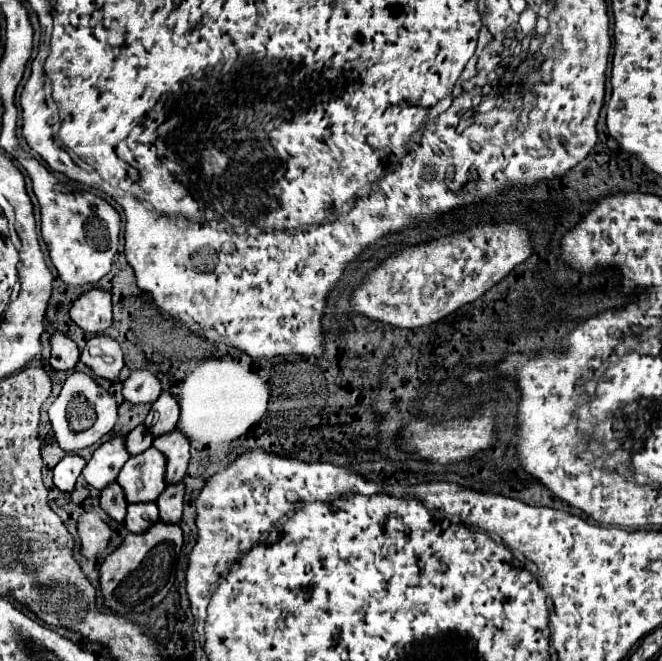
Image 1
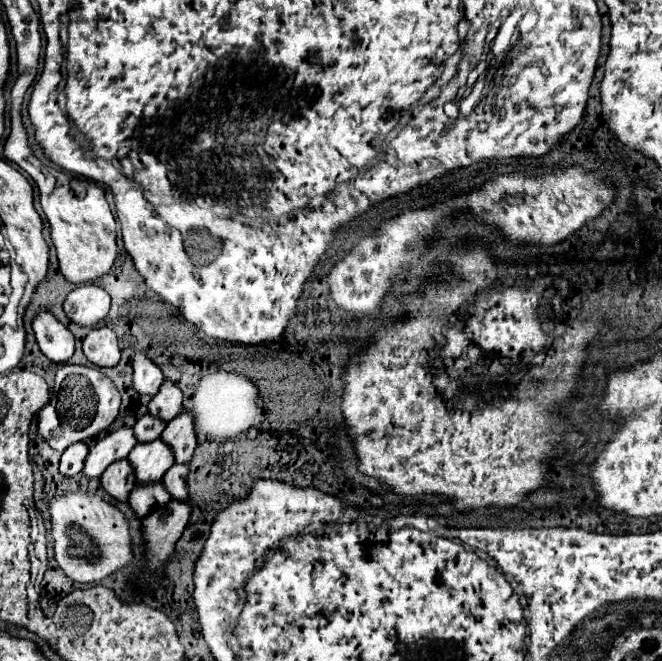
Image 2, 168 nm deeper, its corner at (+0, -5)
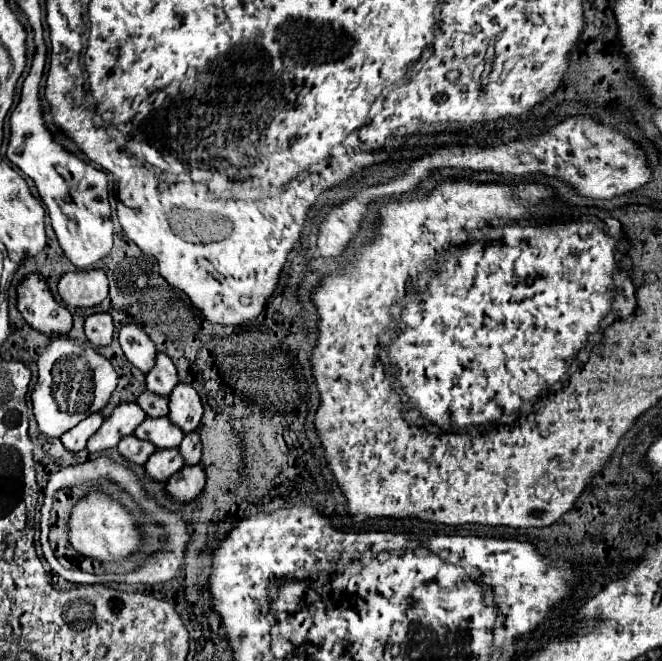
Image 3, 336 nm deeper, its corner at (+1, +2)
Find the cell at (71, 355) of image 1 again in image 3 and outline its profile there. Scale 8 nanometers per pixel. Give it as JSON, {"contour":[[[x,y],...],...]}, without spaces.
{"contour":[[[37,272],[27,274],[17,286],[17,310],[39,332],[67,334],[71,330],[71,312],[53,298],[45,278]]]}

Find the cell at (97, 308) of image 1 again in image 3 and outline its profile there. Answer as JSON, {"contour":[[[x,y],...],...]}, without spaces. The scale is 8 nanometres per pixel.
{"contour":[[[101,268],[65,272],[59,280],[59,296],[67,306],[89,308],[107,298],[107,276]]]}

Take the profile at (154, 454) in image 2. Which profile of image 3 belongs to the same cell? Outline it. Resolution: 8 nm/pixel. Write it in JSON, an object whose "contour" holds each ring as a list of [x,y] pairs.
{"contour":[[[147,416],[143,420],[143,424],[139,424],[139,428],[135,428],[133,434],[141,440],[153,442],[155,448],[177,448],[185,436],[181,428],[175,428],[175,424],[171,424],[171,420],[167,420],[167,416],[163,416],[163,418]]]}

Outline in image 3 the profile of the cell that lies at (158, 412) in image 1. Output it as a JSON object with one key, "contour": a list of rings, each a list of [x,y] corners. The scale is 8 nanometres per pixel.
{"contour":[[[157,352],[155,364],[153,364],[151,372],[145,374],[145,380],[147,380],[147,390],[161,394],[161,396],[169,396],[173,386],[179,382],[177,370],[175,370],[171,358],[163,352]]]}

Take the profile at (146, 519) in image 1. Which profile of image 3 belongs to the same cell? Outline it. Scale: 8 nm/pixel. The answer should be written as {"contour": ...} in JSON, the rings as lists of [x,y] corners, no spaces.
{"contour":[[[167,448],[167,450],[157,450],[151,454],[147,460],[147,474],[155,480],[169,480],[181,466],[183,466],[183,456],[179,456],[177,448]]]}

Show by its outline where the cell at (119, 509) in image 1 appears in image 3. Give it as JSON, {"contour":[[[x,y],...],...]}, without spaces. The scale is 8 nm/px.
{"contour":[[[125,436],[119,442],[119,452],[121,456],[125,456],[127,460],[135,462],[135,464],[145,464],[149,460],[149,456],[155,452],[153,444],[147,444],[147,440],[139,440],[137,436]]]}

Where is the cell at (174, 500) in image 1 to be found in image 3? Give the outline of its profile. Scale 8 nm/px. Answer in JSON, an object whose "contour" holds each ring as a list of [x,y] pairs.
{"contour":[[[199,432],[185,434],[183,442],[179,444],[179,452],[185,458],[185,464],[199,464],[201,460],[201,438]]]}

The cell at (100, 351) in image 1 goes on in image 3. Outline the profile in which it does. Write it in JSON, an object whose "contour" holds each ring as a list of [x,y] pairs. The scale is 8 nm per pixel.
{"contour":[[[105,312],[91,314],[85,320],[85,334],[87,334],[91,344],[97,344],[97,346],[111,344],[111,338],[113,338],[113,320],[111,320],[111,314],[105,314]]]}

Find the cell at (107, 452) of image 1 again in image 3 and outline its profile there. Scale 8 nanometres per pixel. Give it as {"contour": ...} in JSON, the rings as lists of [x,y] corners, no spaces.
{"contour":[[[137,402],[119,404],[113,414],[101,424],[101,428],[89,438],[87,450],[105,452],[109,448],[115,448],[123,436],[133,434],[133,430],[143,422],[143,418],[145,412],[139,408]]]}

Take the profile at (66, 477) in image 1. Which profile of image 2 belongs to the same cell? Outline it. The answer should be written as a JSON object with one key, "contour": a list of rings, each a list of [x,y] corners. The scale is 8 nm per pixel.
{"contour":[[[76,443],[74,447],[68,447],[64,453],[62,453],[62,459],[60,459],[60,473],[64,477],[74,477],[82,471],[84,467],[84,459],[88,455],[88,447],[86,443]]]}

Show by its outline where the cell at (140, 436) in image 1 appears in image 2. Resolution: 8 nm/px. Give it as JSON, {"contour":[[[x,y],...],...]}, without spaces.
{"contour":[[[144,415],[144,417],[140,417],[136,421],[134,435],[136,435],[138,443],[150,443],[152,439],[158,439],[162,435],[164,427],[166,427],[164,421],[160,421],[160,419],[152,417],[152,415]]]}

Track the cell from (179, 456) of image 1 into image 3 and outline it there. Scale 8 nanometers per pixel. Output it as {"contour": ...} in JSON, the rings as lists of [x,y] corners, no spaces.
{"contour":[[[179,382],[169,396],[169,420],[177,424],[185,434],[199,428],[203,416],[203,406],[199,394],[191,384]]]}

